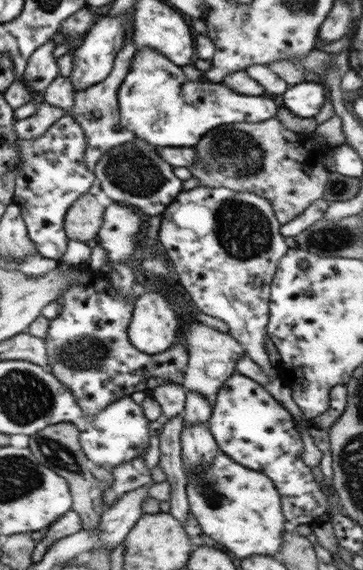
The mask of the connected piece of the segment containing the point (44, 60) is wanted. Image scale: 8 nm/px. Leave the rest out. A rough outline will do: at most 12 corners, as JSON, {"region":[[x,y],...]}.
{"region":[[51,38],[31,56],[22,80],[43,93],[59,75]]}

